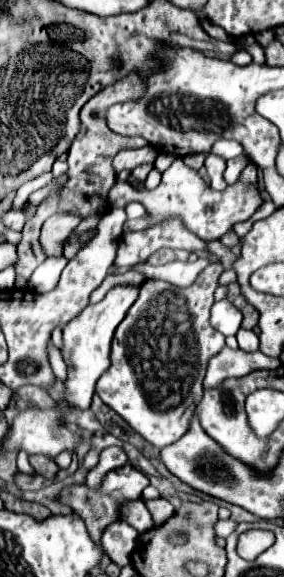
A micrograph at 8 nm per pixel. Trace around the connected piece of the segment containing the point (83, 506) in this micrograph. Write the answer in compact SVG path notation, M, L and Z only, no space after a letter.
M125 464L121 468L107 472L105 478L101 480L99 488L87 488L87 484L71 484L71 486L63 488L61 504L69 506L71 512L75 512L87 524L87 532L89 532L91 540L95 540L95 544L101 544L101 534L105 532L105 528L109 524L113 524L115 520L119 520L121 504L127 500L141 498L141 492L147 486L149 486L149 478L143 472L139 472L137 468L133 468L131 464Z

